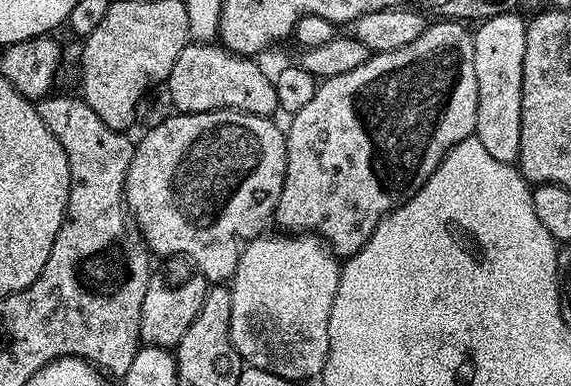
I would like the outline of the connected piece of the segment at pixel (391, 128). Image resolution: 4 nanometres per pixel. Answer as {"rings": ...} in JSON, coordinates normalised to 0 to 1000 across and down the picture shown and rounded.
{"rings":[[[771,49],[762,60],[751,62],[748,75],[739,80],[739,91],[732,91],[732,101],[725,101],[725,111],[711,111],[711,122],[697,122],[690,132],[676,132],[674,137],[651,137],[627,174],[620,174],[620,184],[606,184],[606,194],[585,194],[583,199],[566,202],[553,223],[553,244],[550,256],[543,256],[543,267],[536,267],[536,277],[529,277],[529,288],[510,295],[506,324],[501,324],[501,453],[494,474],[494,505],[483,528],[480,573],[492,583],[492,596],[503,598],[506,606],[548,601],[566,614],[567,627],[574,632],[576,645],[588,658],[590,668],[608,671],[616,666],[636,635],[648,619],[648,609],[655,598],[655,588],[662,583],[665,570],[685,552],[702,521],[723,510],[736,487],[746,474],[746,464],[753,464],[753,453],[760,453],[760,443],[771,433],[774,412],[800,376],[809,360],[828,352],[834,342],[834,311],[837,308],[837,205],[830,194],[830,111],[827,109],[828,78],[818,62],[807,60],[797,49]]]}

